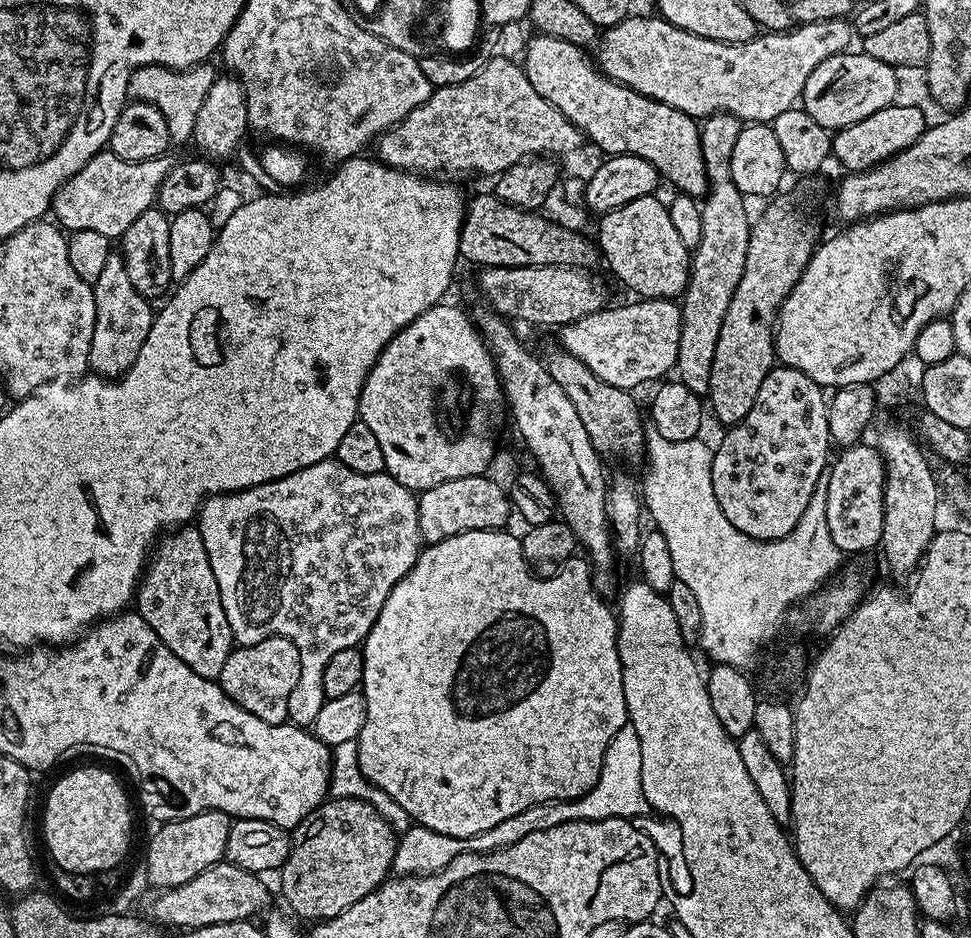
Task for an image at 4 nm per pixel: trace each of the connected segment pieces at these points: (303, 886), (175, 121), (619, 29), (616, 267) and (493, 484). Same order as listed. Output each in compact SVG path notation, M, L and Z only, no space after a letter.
M350 798L325 799L290 835L290 854L278 870L280 892L307 922L334 918L385 883L398 843L398 833L386 817L372 804Z
M205 62L195 68L167 68L157 64L133 68L128 83L128 95L132 100L150 102L150 106L158 106L158 110L162 110L162 118L166 118L166 126L170 126L173 141L191 141L198 110L206 99L206 90L210 90L218 75L217 69L212 69L212 66Z
M632 14L613 28L603 29L598 67L619 84L693 118L730 112L742 122L770 122L782 110L793 108L803 97L806 78L826 58L849 51L852 40L854 28L847 19L796 24L786 32L758 34L750 42L727 44L690 34L659 14Z
M655 195L643 196L642 198L634 198L634 202L626 202L626 206L621 208L615 208L609 212L603 213L599 217L600 220L600 244L598 240L598 252L604 255L604 260L608 263L608 268L629 288L632 292L637 292L637 297L645 300L676 300L677 298L683 297L685 290L688 289L688 270L690 267L690 249L686 246L682 246L682 241L678 239L678 233L674 230L674 225L670 222L670 214L668 213L667 203L662 199L656 200Z
M485 474L454 478L450 482L442 482L442 486L434 486L419 493L416 505L421 537L428 544L437 544L454 534L462 534L475 528L503 529L507 525L504 523L507 522L508 515L513 515L513 504L505 485L500 485L490 477L491 475Z

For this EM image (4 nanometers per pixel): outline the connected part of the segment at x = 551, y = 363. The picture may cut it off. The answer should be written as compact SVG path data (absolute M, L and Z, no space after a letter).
M553 346L548 353L543 353L542 359L546 370L550 370L550 378L558 382L558 387L565 392L566 398L570 398L574 410L578 410L578 418L582 418L582 426L586 426L586 434L590 434L590 442L601 457L636 460L645 455L646 416L640 413L640 404L629 389L602 382L602 378L598 378L590 366L578 362L578 358L574 358L574 354L565 348Z

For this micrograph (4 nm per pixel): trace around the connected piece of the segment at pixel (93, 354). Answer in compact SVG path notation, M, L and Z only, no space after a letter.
M119 254L106 258L102 274L98 274L92 285L92 293L96 321L94 338L90 338L88 367L95 375L116 378L120 373L130 370L130 366L134 366L138 350L142 350L142 342L146 342L150 334L154 308L145 296L134 290L134 285L126 274L124 257Z

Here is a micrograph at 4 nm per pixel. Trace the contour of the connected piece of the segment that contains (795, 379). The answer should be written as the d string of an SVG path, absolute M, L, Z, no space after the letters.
M773 366L766 378L762 378L762 386L758 390L758 398L754 398L754 406L750 406L750 414L746 414L742 422L731 425L725 432L728 433L721 438L720 445L715 445L712 454L714 498L718 498L722 514L726 514L726 518L730 518L730 523L738 526L742 534L755 540L786 538L786 534L796 529L802 514L806 514L814 486L818 486L818 478L822 478L830 464L825 389L806 378L802 370Z

